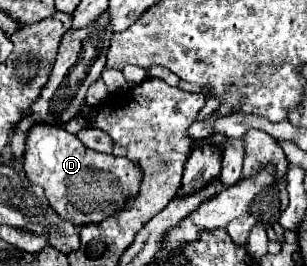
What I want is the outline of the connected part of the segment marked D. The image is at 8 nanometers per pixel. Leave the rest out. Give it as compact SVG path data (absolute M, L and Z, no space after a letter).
M34 125L26 137L24 151L26 177L40 185L50 207L76 227L100 223L126 209L130 197L136 197L142 185L142 169L128 157L116 157L88 149L76 135L54 125Z

